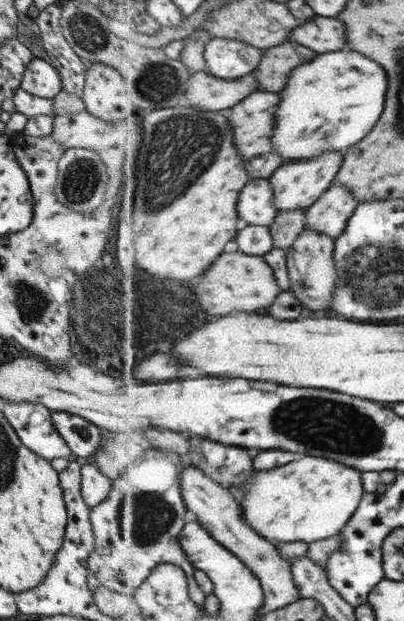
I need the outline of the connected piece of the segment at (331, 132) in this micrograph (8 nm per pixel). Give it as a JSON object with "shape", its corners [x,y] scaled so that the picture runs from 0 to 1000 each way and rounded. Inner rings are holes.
{"shape":[[[827,82],[787,89],[777,98],[733,108],[718,118],[718,130],[698,147],[698,163],[683,179],[683,208],[673,217],[676,240],[708,262],[733,256],[772,256],[809,245],[847,245],[896,227],[936,198],[955,172],[960,124],[941,101],[911,95],[881,82]]]}

